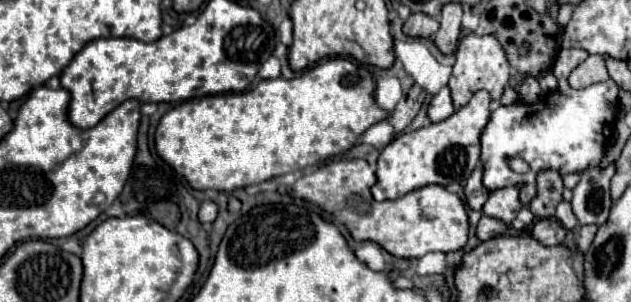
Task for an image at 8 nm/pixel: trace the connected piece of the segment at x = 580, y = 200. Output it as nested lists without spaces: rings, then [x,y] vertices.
[[[609,164],[605,168],[593,166],[581,172],[579,184],[573,188],[571,206],[581,224],[597,224],[601,226],[611,210],[611,194],[609,182],[615,174],[615,166]]]

